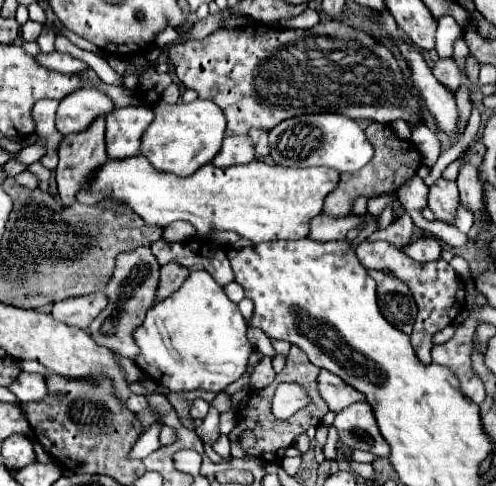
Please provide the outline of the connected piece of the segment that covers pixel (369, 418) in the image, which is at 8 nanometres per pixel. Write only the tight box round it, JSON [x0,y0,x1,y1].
[334,402,390,456]

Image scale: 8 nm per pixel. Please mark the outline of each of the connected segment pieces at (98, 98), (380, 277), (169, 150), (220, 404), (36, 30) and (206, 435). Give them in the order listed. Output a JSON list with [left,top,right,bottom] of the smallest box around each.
[[56,88,114,136],[368,270,418,334],[140,98,226,176],[212,392,232,413],[22,20,42,42],[196,406,220,444]]

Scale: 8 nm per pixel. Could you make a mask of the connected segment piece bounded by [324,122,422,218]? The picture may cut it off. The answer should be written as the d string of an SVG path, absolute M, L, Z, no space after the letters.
M372 122L366 128L366 136L374 146L374 158L364 166L364 170L358 170L354 174L342 174L342 180L340 180L338 188L332 194L328 194L328 198L324 202L324 214L340 218L340 216L350 214L352 202L358 196L372 198L372 196L380 196L380 194L386 194L386 192L396 192L408 178L412 178L416 174L418 166L422 164L420 152L416 148L412 148L410 142L398 140L394 136L394 132L384 124Z

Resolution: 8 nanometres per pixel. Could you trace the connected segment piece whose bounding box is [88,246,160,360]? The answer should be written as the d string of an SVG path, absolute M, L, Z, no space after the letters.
M140 246L140 248L134 248L130 252L122 252L116 258L114 274L110 276L106 290L104 290L110 302L100 312L100 316L88 326L90 338L96 344L100 344L116 354L134 360L138 354L138 348L136 348L136 342L132 342L132 330L136 326L140 326L140 322L144 322L144 314L148 312L148 308L154 302L158 278L160 278L160 266L158 266L158 262L148 246Z

